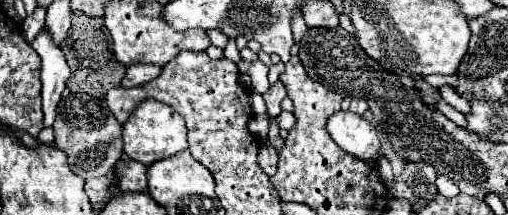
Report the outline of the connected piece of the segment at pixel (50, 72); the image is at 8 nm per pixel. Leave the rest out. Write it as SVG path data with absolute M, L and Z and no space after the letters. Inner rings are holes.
M43 28L35 40L31 42L31 48L39 54L43 62L41 70L41 82L43 82L43 114L45 114L45 126L51 126L55 120L55 106L61 100L61 92L65 88L67 78L71 76L71 70L65 62L65 56L61 48L53 42L53 36L47 28Z

